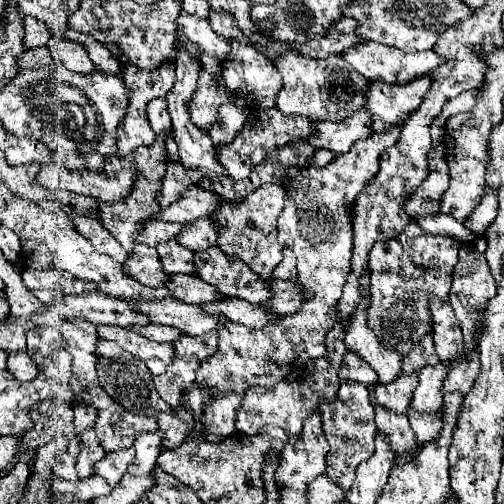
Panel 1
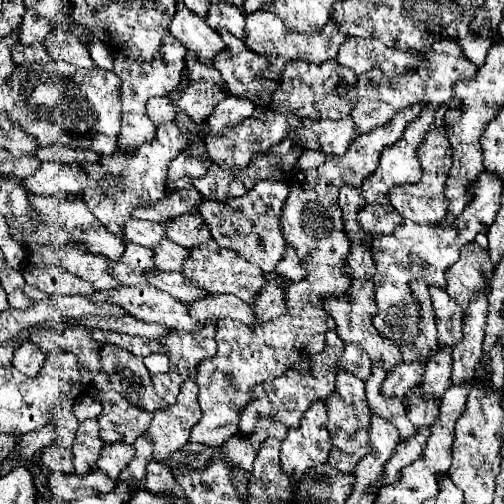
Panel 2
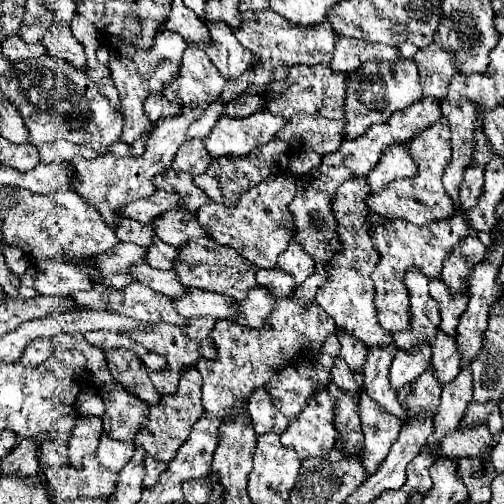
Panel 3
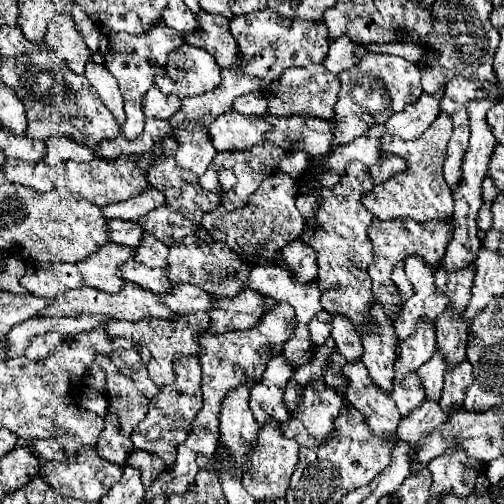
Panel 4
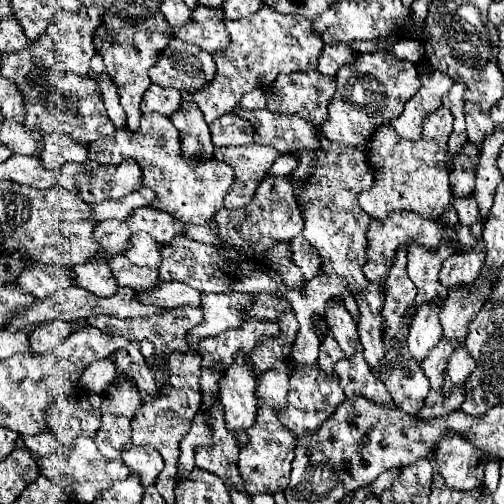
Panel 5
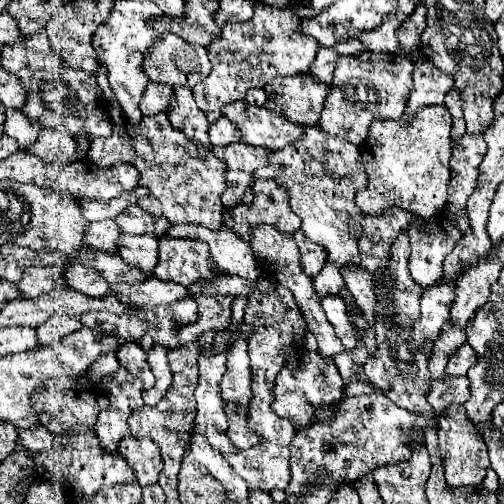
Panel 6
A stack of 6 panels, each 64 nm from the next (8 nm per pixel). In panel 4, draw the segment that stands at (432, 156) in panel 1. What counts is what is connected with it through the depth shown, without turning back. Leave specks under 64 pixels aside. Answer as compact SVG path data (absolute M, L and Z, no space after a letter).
M440 112L432 126L414 142L400 140L396 136L382 136L380 154L382 156L400 156L406 160L406 170L396 172L388 182L374 186L370 192L362 196L364 208L378 220L392 218L412 218L412 220L444 220L452 214L452 190L448 188L442 166L446 156L446 144L452 136L452 118L446 112Z

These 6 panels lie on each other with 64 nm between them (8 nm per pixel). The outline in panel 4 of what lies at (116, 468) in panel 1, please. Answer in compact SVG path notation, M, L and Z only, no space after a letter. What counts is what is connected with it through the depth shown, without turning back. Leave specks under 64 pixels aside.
M110 410L106 412L104 430L98 436L96 450L104 460L114 464L126 464L128 454L132 452L132 440L120 432L120 418Z

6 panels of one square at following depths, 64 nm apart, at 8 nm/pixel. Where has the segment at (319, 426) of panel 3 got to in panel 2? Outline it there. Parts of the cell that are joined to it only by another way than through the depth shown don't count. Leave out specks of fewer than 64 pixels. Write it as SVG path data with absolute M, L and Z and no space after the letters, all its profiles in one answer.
M316 400L306 410L300 426L288 430L288 436L280 448L280 458L284 460L284 470L292 472L294 486L304 470L312 468L312 464L324 464L328 460L332 440L326 422L326 400Z

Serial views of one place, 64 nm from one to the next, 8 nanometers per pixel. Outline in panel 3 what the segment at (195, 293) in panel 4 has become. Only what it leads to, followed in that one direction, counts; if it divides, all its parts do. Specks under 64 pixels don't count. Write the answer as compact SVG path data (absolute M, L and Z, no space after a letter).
M186 288L184 296L174 300L176 312L184 318L192 316L214 316L214 318L226 318L236 314L234 308L236 300L230 296L216 296L216 292L204 292L200 288Z

